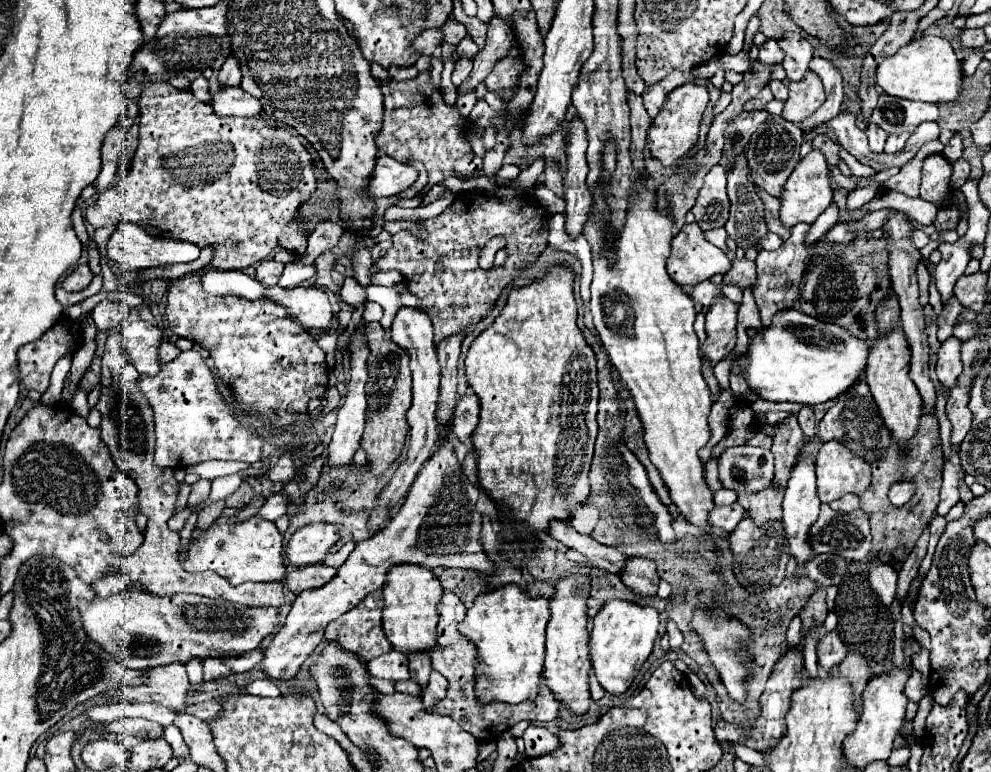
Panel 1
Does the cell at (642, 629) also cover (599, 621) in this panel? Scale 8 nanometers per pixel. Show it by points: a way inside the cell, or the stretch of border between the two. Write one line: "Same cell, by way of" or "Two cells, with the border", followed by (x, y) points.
Same cell, by way of (604, 634)

